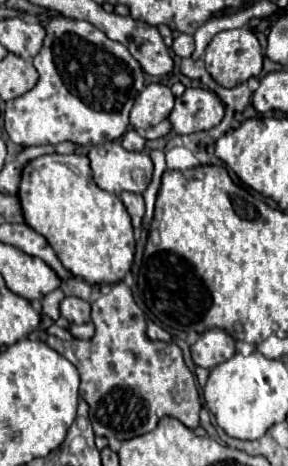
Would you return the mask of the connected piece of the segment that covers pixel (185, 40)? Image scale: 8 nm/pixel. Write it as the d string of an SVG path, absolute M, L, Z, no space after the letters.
M185 33L177 35L175 41L173 41L173 51L179 57L191 57L191 53L193 53L193 37L185 35Z

